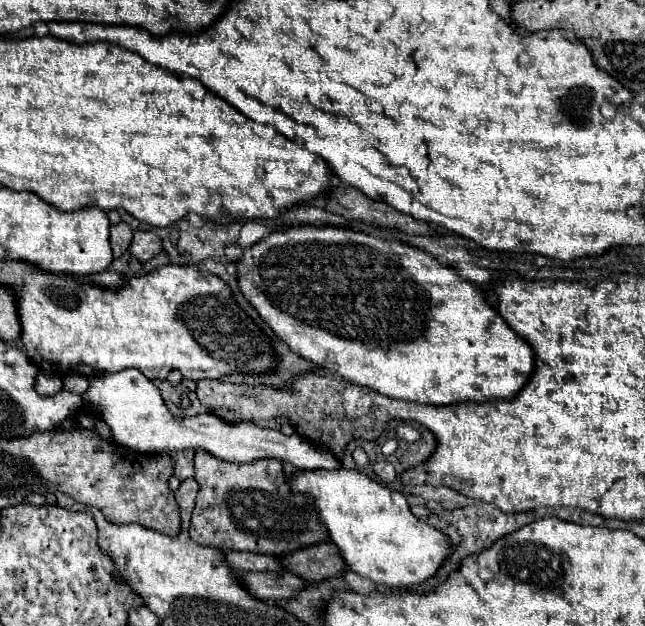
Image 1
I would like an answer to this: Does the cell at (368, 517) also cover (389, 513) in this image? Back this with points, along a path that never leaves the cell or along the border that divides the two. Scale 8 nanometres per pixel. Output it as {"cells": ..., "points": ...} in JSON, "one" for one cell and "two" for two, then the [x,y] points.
{"cells":"one","points":[[378,520]]}

